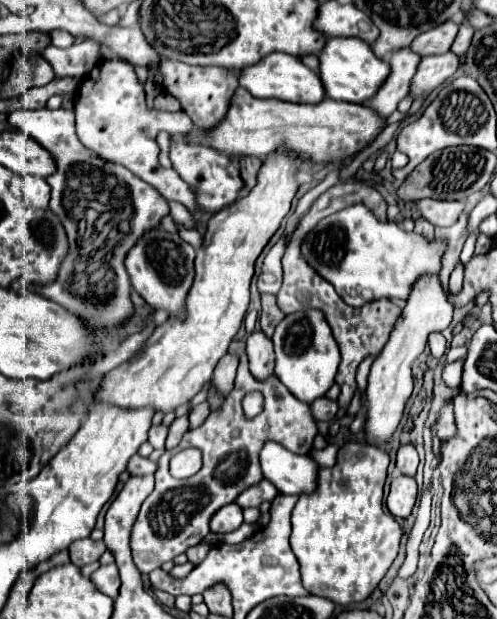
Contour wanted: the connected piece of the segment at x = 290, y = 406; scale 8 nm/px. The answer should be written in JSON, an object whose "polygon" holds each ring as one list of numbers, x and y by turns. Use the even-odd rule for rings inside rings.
{"polygon":[[233,341,229,345,229,353,239,357,233,391,225,397,223,405,205,419,203,425,199,425,197,429,189,429,183,435,181,443,175,449,165,451,157,461,159,467,155,471,155,489,141,505,141,511,131,527,131,557,141,573,151,573,165,561,171,561,193,545,199,545,199,541,209,533,209,521,213,513,223,505,233,503,243,489,261,481,259,451,263,449,265,441,277,441,285,449,301,455,309,455,313,449,317,425,313,417,309,417,309,405,293,397,285,389,285,385,277,381,275,375,263,381,255,379,249,371,243,341],[249,391,261,391,265,397,263,413,253,419,247,419,241,409,241,399],[187,447,197,447,205,453,203,467,199,469,199,473,185,479,183,483,175,483,175,479,169,475,169,459,173,457,173,453]]}

